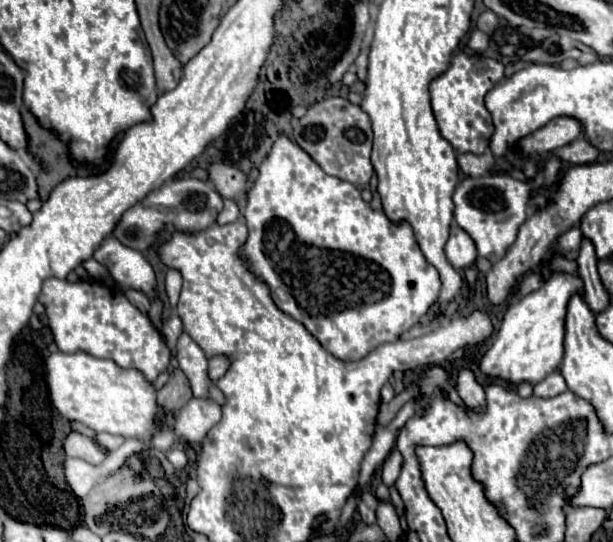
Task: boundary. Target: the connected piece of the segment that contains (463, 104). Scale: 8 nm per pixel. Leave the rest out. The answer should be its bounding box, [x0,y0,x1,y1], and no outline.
[429,53,517,155]

